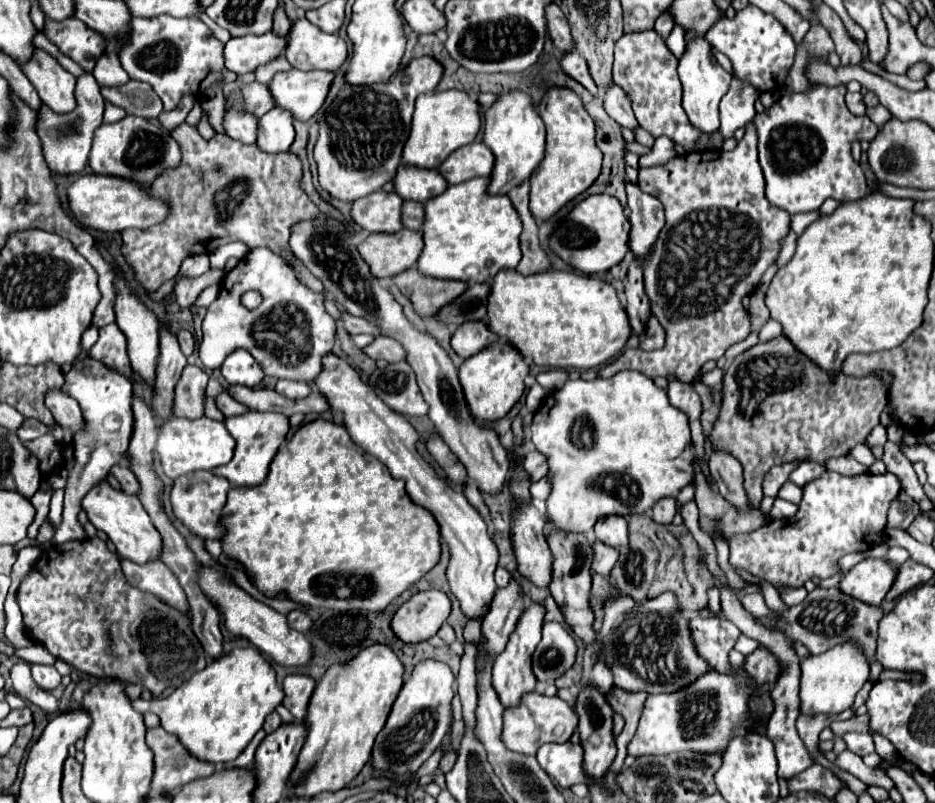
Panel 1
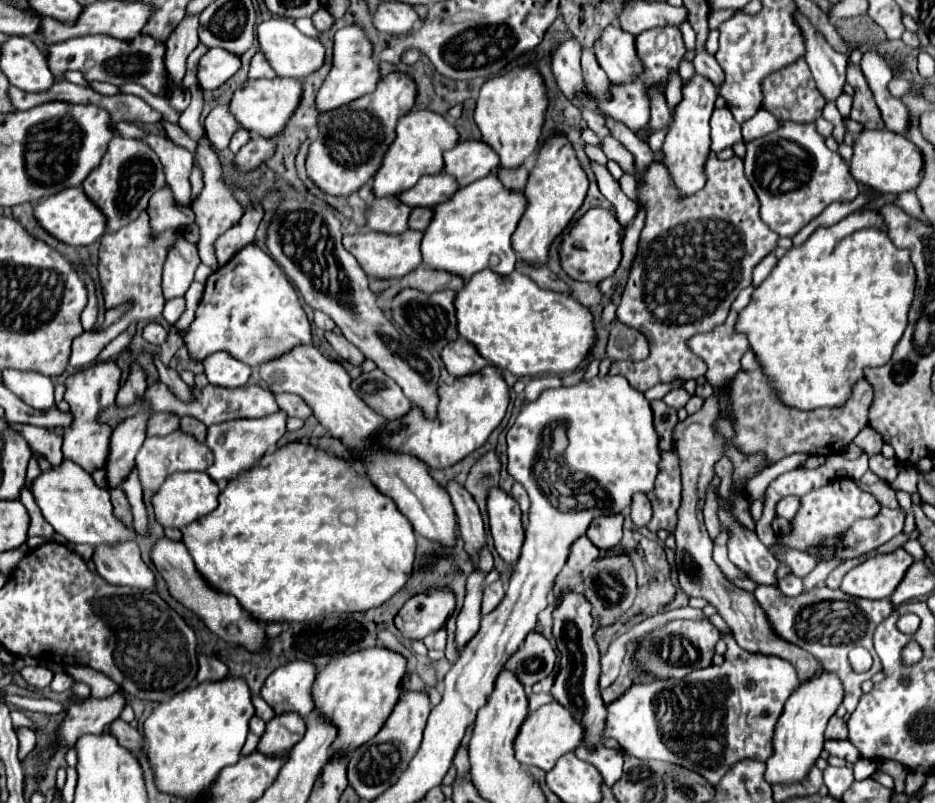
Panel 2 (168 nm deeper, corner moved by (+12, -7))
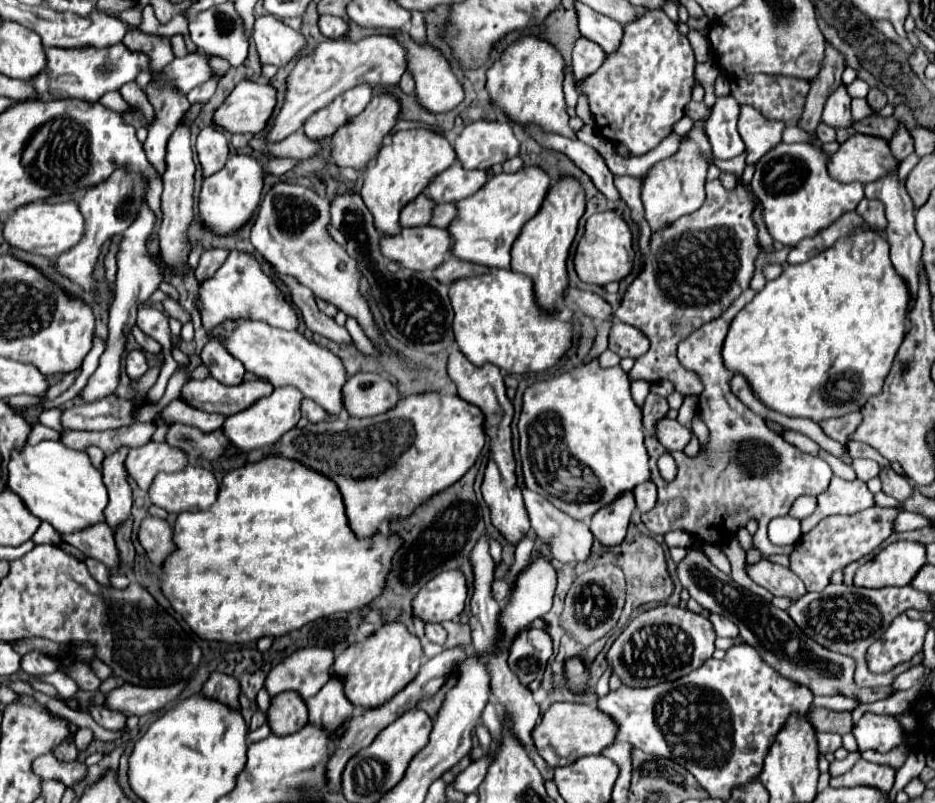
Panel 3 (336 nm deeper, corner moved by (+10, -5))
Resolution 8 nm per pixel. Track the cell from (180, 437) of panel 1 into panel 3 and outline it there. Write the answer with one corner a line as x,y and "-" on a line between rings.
150,441
148,445
140,449
130,449
124,467
128,475
136,481
136,485
144,491
152,485
156,473
176,473
188,465
188,459
180,449
170,447
168,443
154,443

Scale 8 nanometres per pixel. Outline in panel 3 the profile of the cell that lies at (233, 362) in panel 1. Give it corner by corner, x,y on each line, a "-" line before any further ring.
208,341
200,353
202,363
210,369
210,375
224,385
238,385
244,379
244,365
234,359
228,351
222,349
220,343

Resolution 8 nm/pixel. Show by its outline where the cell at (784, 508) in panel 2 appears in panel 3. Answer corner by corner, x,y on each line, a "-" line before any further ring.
804,495
804,497
798,497
798,499
794,501
794,505
792,505
792,509
790,509
790,515
802,521
802,519
806,519
814,509
816,509
816,497

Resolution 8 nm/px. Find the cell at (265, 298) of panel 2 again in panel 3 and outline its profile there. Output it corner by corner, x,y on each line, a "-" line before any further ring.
232,251
224,265
216,271
216,275
200,285
198,299
202,301
202,323
206,331
214,329
216,325
220,325
220,321
226,319
260,319
280,329
298,327
296,313
292,305
284,299
284,295
276,289
274,279
268,277
262,271
260,263
246,253

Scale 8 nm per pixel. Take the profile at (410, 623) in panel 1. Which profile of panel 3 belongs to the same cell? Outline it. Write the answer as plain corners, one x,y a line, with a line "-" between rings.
458,569
444,571
428,581
428,585
424,585
424,589
414,597
414,615
422,617
424,623
450,621
462,613
466,595
466,577

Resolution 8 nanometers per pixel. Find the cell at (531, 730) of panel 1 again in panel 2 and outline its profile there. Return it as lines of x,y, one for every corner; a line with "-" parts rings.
552,701
548,705
542,705
538,711
532,711
526,715
526,719
520,725
520,731
514,739
514,757
522,765
528,765
528,767
534,765
538,769
550,771
550,767
554,767
554,763
560,755
576,749
582,743
582,735
584,735
582,725
576,723
562,705

